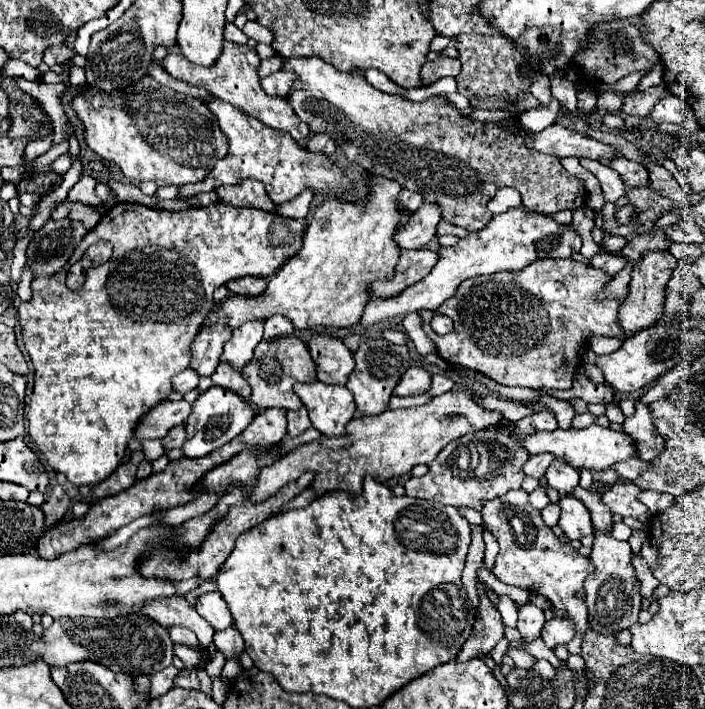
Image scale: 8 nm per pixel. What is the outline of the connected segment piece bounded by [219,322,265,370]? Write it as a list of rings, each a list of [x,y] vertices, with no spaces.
[[[245,322],[237,328],[223,346],[221,362],[229,364],[233,370],[243,370],[243,366],[253,358],[255,346],[261,342],[261,326],[265,322]]]

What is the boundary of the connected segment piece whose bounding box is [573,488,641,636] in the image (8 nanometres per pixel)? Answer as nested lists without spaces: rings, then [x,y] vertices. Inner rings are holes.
[[[583,488],[573,490],[573,496],[579,498],[587,510],[591,512],[593,526],[599,528],[595,542],[593,542],[593,552],[589,560],[593,562],[595,570],[585,578],[585,604],[589,612],[589,626],[591,630],[597,630],[599,634],[613,636],[619,630],[625,630],[637,622],[637,614],[641,610],[641,594],[639,594],[639,580],[635,578],[633,566],[631,566],[631,546],[629,542],[619,542],[613,536],[605,534],[605,528],[611,526],[611,516],[605,506],[601,506],[601,494],[591,494]]]

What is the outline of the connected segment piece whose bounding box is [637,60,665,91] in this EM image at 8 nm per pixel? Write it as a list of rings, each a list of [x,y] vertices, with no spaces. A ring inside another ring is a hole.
[[[659,60],[655,64],[653,70],[641,79],[637,86],[637,90],[643,91],[651,86],[656,86],[659,85],[660,83],[663,83],[664,74],[665,74],[664,65]]]

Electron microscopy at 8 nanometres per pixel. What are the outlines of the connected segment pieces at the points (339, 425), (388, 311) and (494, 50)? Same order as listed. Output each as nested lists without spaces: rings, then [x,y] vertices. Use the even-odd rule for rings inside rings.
[[[321,382],[297,384],[295,394],[307,408],[315,430],[329,438],[347,434],[345,426],[353,418],[355,406],[353,396],[345,386],[325,386]]]
[[[509,208],[503,214],[495,214],[483,230],[471,232],[467,238],[461,238],[451,248],[441,248],[441,262],[437,262],[437,266],[433,266],[433,270],[423,280],[415,282],[393,298],[373,298],[369,306],[365,306],[359,324],[371,326],[387,318],[407,316],[409,312],[437,310],[445,300],[449,300],[457,292],[457,286],[467,278],[495,274],[503,270],[523,270],[539,258],[571,258],[571,254],[579,250],[581,238],[571,226],[557,224],[555,220],[539,212],[529,212],[525,208]]]
[[[459,34],[455,36],[455,48],[459,52],[457,60],[461,62],[461,72],[457,74],[457,92],[463,94],[469,100],[471,108],[479,110],[507,110],[511,114],[521,114],[531,108],[539,108],[541,102],[533,98],[529,90],[529,82],[525,82],[523,66],[525,66],[525,50],[517,48],[517,44],[511,38],[505,36],[483,36],[483,34]]]

